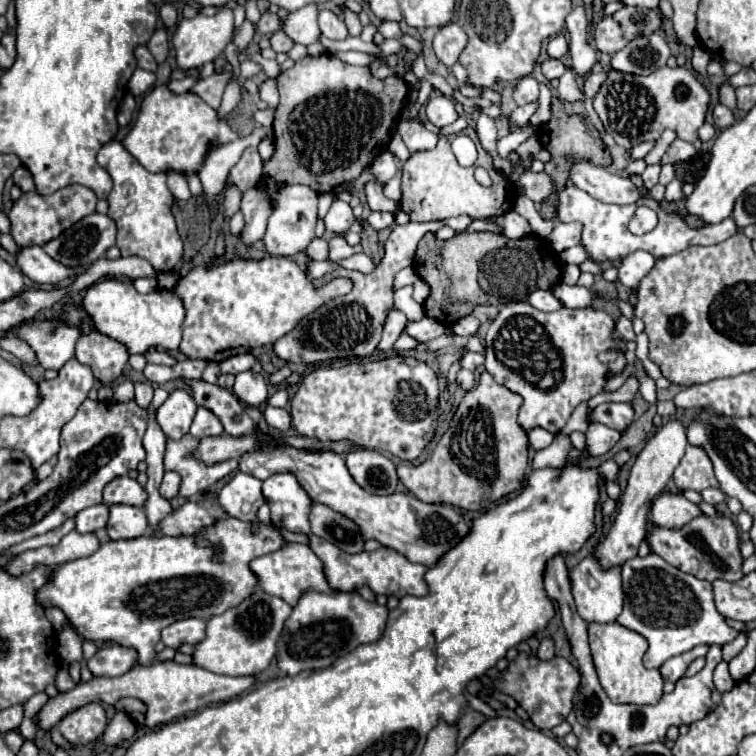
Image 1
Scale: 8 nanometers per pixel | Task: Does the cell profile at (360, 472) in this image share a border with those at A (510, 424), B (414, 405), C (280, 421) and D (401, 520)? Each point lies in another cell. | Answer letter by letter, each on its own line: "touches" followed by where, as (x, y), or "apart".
A: touches (397, 473)
B: touches (367, 448)
C: apart
D: touches (359, 484)

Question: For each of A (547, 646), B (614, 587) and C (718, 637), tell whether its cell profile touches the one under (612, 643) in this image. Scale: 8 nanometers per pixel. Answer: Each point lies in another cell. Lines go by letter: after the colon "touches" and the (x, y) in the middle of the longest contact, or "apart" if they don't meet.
A: apart
B: touches (602, 622)
C: touches (647, 642)

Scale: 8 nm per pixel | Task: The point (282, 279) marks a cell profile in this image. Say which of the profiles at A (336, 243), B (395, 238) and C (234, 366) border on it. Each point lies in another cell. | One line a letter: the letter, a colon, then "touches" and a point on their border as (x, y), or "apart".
A: apart
B: touches (321, 305)
C: touches (234, 354)

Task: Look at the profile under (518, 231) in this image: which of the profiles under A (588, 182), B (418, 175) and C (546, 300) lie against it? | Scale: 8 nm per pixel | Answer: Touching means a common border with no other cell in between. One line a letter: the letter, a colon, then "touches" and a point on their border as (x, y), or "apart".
A: apart
B: touches (498, 214)
C: apart

